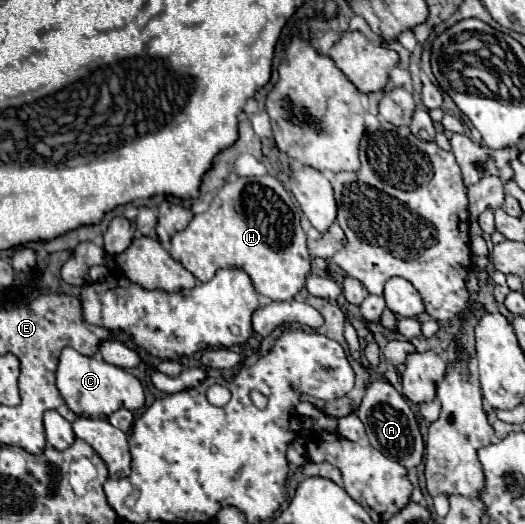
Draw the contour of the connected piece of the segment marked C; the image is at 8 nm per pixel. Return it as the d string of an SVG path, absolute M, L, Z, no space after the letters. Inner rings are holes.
M65 348L59 356L59 366L57 366L57 388L65 400L65 404L77 414L77 416L97 416L97 418L107 418L119 408L127 408L131 412L139 410L145 404L145 392L141 382L127 370L113 366L105 362L99 356L87 358L75 352L73 348Z

